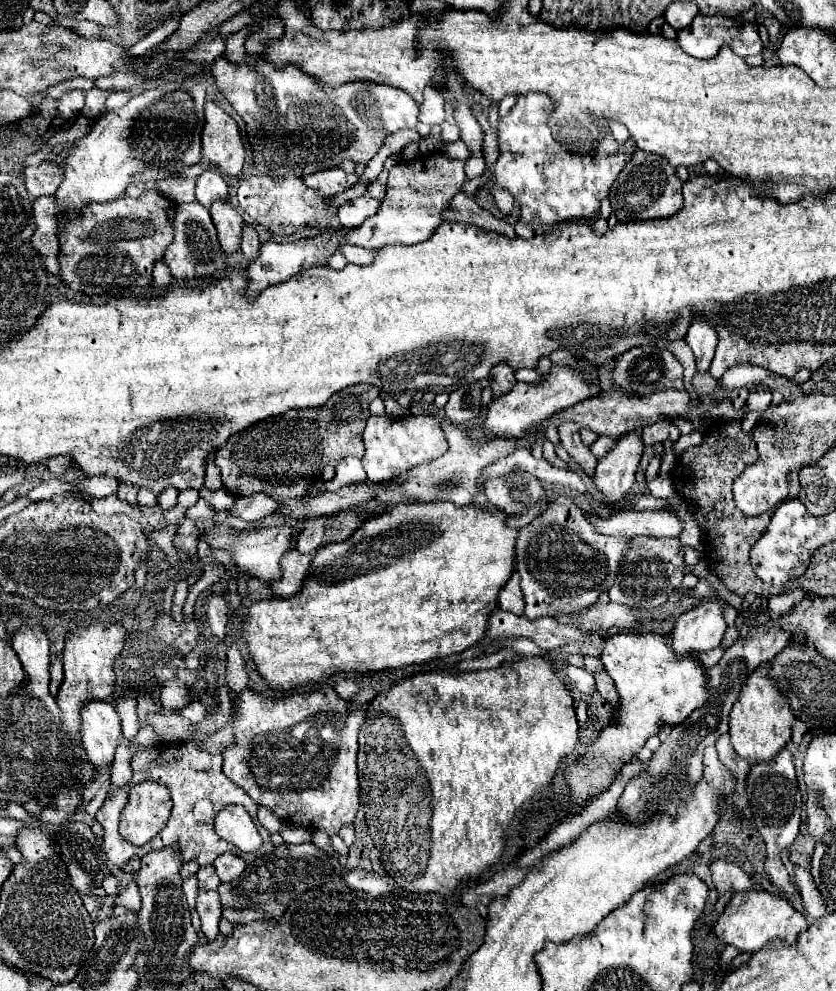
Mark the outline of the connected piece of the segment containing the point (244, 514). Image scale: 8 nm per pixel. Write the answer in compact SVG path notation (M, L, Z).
M260 492L260 494L236 498L236 504L230 508L230 514L238 516L242 520L248 520L248 522L256 522L256 520L262 520L264 516L272 514L274 510L278 510L278 506L282 506L282 504L272 500L268 494Z

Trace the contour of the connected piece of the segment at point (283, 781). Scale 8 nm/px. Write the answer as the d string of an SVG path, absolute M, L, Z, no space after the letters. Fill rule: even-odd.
M326 686L310 694L290 694L286 698L264 698L256 692L244 690L236 698L234 732L236 744L222 752L224 774L236 782L254 802L268 806L280 820L308 830L326 830L330 836L338 834L342 824L354 822L358 810L358 730L364 724L364 708L348 710L350 702L338 698L334 688ZM304 722L304 740L294 736L294 728Z

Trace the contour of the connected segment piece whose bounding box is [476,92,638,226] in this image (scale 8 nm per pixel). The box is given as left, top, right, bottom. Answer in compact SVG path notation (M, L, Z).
M546 94L518 96L506 118L498 120L498 148L500 156L492 166L492 180L476 192L476 202L482 208L496 206L492 186L508 190L518 204L518 218L532 226L550 226L564 220L590 220L598 214L602 200L608 196L612 182L624 170L626 162L634 156L634 140L616 142L612 134L606 134L602 144L592 152L572 152L554 140L548 128L548 116L554 110L554 102Z

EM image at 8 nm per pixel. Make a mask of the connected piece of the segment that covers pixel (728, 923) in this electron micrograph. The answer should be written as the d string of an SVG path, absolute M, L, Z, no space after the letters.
M750 890L750 894L734 894L734 898L726 904L722 916L714 924L714 934L722 944L736 946L740 952L756 952L776 938L786 940L786 944L792 944L802 930L806 930L806 916L796 912L792 904L766 890Z

